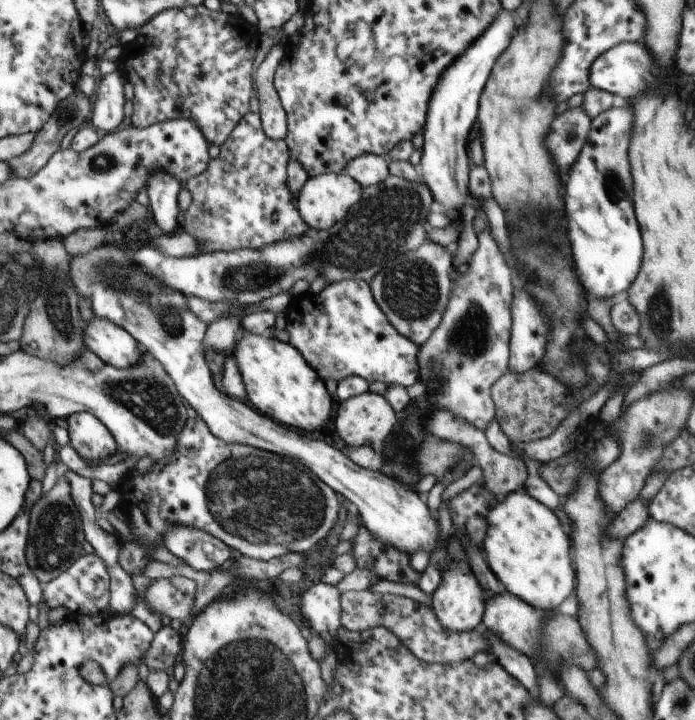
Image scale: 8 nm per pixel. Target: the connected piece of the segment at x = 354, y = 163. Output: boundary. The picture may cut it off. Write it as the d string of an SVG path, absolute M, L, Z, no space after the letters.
M365 154L352 159L344 172L348 173L362 187L371 187L380 184L391 175L388 166L388 157L382 155Z

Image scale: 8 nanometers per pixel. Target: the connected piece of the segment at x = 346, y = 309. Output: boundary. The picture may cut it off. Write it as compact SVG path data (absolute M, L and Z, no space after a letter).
M360 279L343 280L340 283L326 285L321 291L312 290L302 296L296 296L289 302L285 310L287 325L285 330L290 333L290 344L297 348L305 361L326 382L333 378L338 382L347 376L361 376L369 383L380 381L387 385L412 386L420 380L418 364L418 346L402 336L386 318L382 309L374 300L370 285Z

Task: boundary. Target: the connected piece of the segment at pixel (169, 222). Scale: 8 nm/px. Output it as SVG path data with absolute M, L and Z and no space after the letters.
M153 171L147 181L147 193L154 222L166 235L180 231L178 223L178 192L182 184L176 177L164 171Z

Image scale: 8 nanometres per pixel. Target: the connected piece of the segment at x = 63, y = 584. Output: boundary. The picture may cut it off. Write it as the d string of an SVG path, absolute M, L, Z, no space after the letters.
M95 552L78 558L60 576L57 576L49 583L42 584L42 588L43 602L50 609L66 607L70 613L80 613L82 615L110 614L111 612L111 608L109 607L109 574L104 561Z

